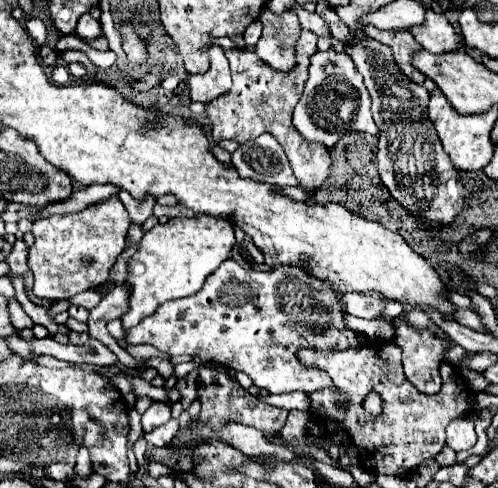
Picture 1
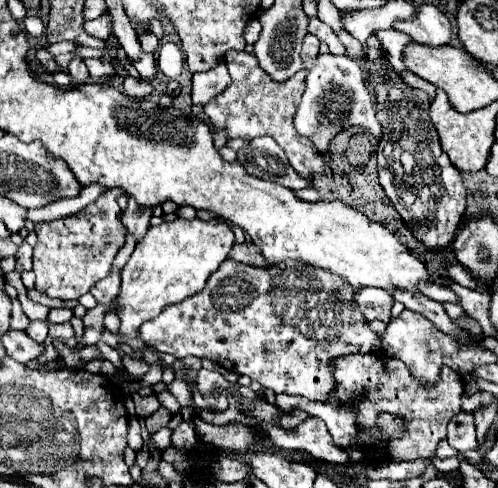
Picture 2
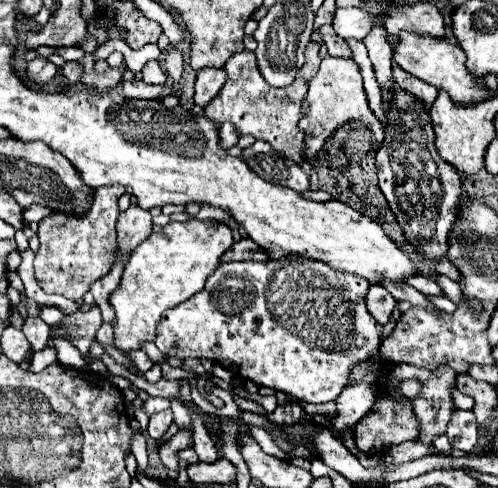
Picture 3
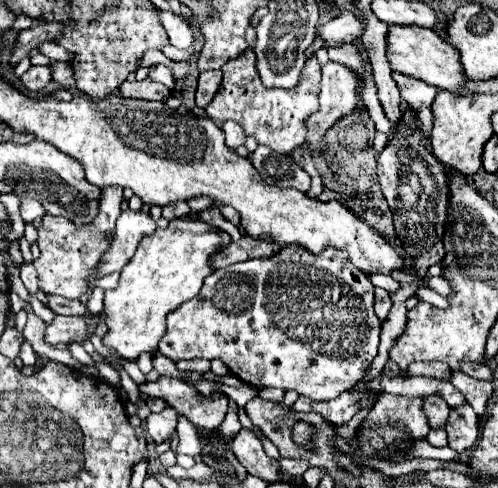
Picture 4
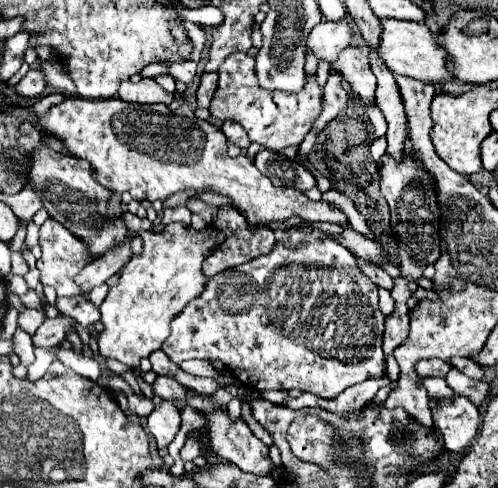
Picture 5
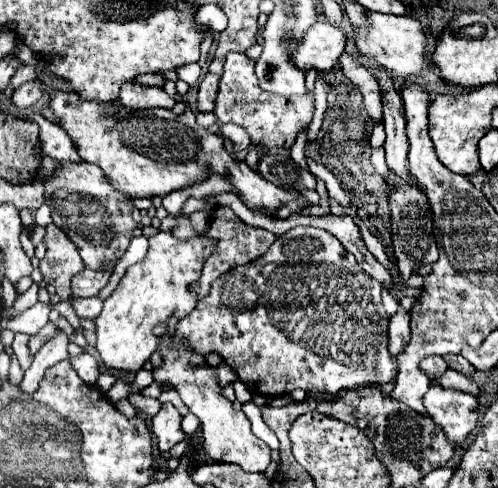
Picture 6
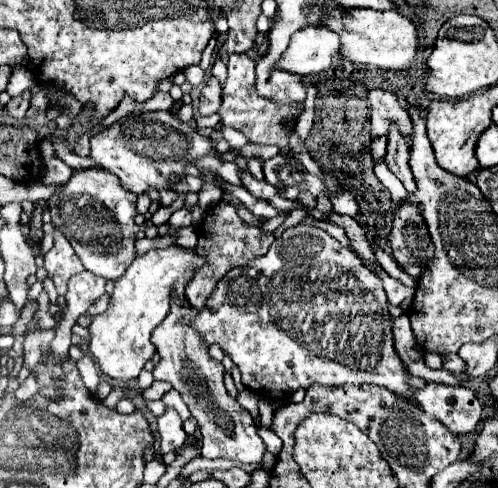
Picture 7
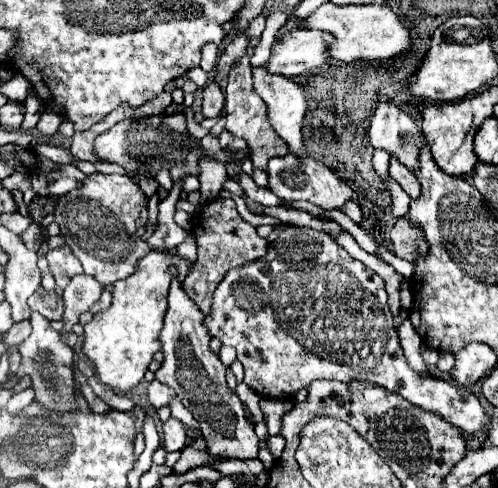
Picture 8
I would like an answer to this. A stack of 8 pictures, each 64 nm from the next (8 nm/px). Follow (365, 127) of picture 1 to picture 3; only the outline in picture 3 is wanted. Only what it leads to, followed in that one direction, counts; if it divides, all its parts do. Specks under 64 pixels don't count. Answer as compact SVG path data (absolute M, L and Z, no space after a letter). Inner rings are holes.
M326 56L320 64L318 74L310 80L310 90L308 90L306 102L304 102L304 116L298 122L300 130L306 134L304 155L308 162L314 160L316 152L324 146L326 138L346 120L366 120L370 124L370 128L372 128L372 124L378 124L378 120L374 118L374 114L366 102L358 64L348 58Z

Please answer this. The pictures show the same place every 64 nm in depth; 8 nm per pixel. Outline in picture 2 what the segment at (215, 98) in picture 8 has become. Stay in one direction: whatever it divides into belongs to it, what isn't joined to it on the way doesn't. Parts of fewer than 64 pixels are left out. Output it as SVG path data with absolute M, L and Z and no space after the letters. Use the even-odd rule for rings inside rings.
M218 62L212 70L196 72L192 78L192 100L194 104L208 104L214 96L218 96L230 84L230 74L226 62Z

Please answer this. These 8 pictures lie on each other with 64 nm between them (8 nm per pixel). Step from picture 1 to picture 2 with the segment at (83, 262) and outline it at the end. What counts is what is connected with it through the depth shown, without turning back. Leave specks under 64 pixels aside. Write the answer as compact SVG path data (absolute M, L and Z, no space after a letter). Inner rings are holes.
M110 188L102 192L98 200L86 206L82 212L50 222L36 224L38 244L34 248L34 274L36 290L48 294L50 298L78 300L86 294L98 280L106 278L112 268L112 260L124 246L124 226L120 224L122 210L116 204L118 196L124 194L120 188Z

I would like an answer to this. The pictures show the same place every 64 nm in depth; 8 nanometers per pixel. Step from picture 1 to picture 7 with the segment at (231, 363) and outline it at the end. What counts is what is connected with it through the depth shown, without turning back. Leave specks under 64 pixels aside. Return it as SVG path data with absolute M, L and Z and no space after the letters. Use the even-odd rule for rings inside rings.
M298 224L288 228L272 242L266 256L260 256L246 266L232 268L210 294L206 308L192 322L204 336L208 346L218 344L242 372L246 388L266 398L288 398L298 388L310 384L376 384L400 396L410 396L424 412L436 416L444 426L456 434L470 434L482 418L482 404L474 390L464 386L446 386L440 382L426 382L416 390L408 382L406 368L394 350L392 316L382 280L368 270L362 260L344 248L324 230Z

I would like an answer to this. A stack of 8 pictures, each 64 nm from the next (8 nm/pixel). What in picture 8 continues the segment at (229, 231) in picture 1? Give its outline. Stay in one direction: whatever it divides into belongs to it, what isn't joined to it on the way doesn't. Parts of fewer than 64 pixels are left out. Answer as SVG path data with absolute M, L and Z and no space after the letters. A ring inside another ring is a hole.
M146 254L140 260L134 276L126 280L116 280L112 284L110 308L94 314L94 318L84 324L82 354L94 366L100 382L118 388L118 392L132 392L144 378L154 354L162 348L158 336L168 304L168 284L172 280L172 276L168 276L168 266L176 266L180 270L180 280L184 280L192 264L188 260L182 260L178 254Z

